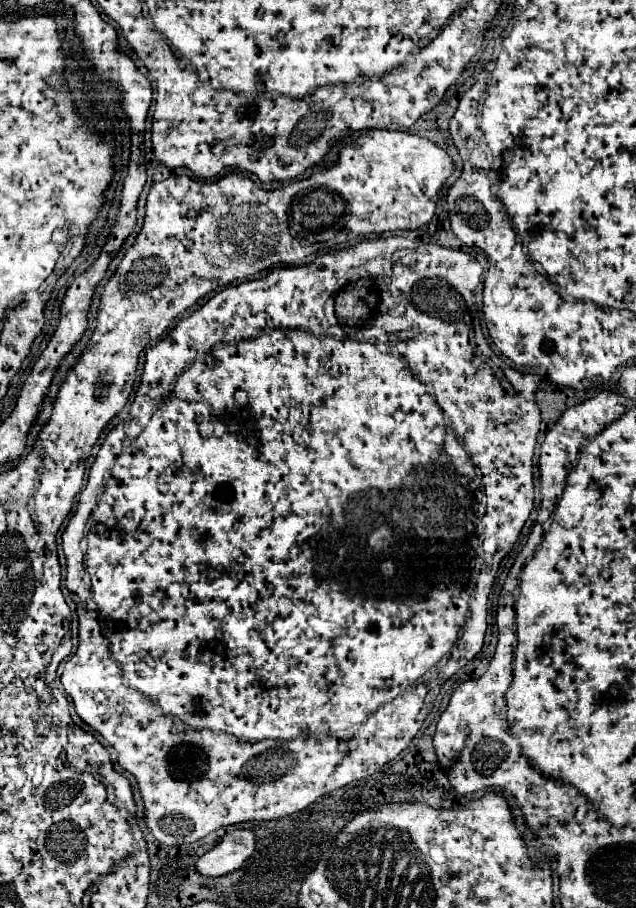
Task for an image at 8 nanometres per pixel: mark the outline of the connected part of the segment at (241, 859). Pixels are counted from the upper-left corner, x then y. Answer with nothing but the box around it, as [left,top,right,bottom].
[194,830,256,878]

